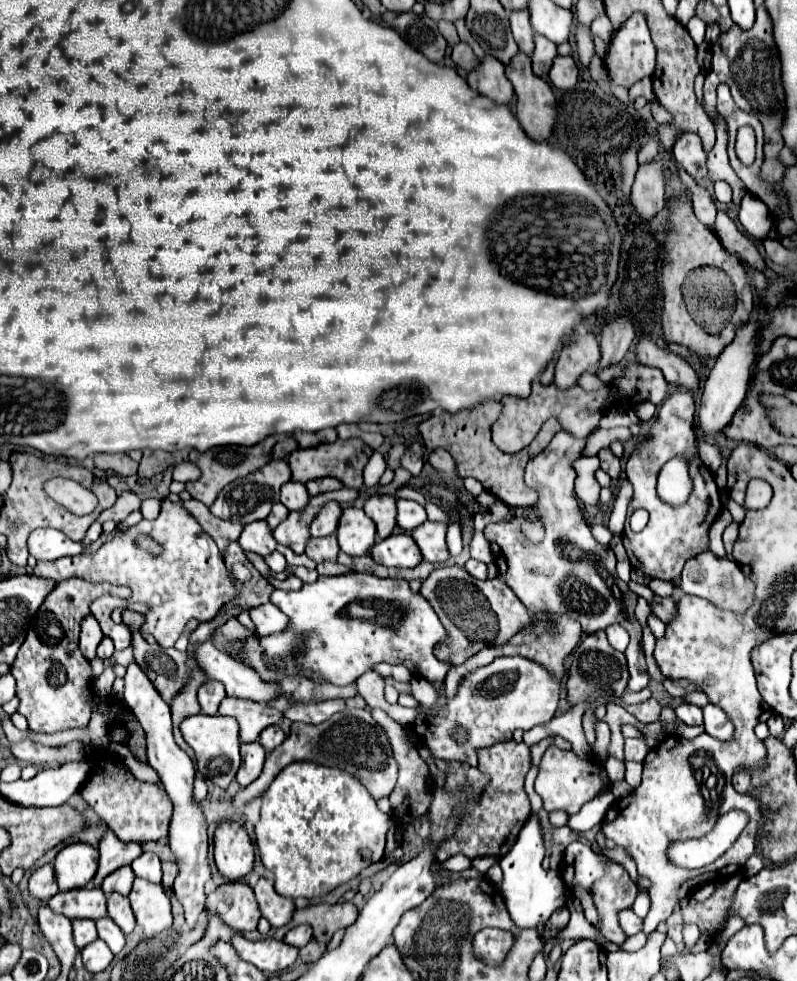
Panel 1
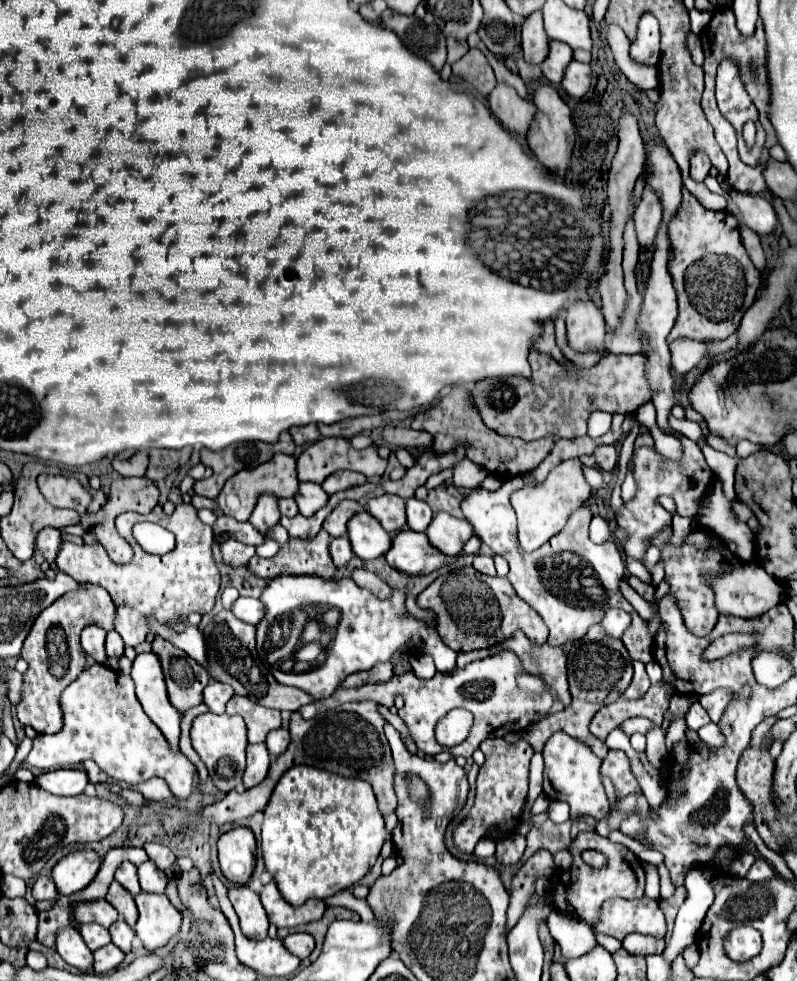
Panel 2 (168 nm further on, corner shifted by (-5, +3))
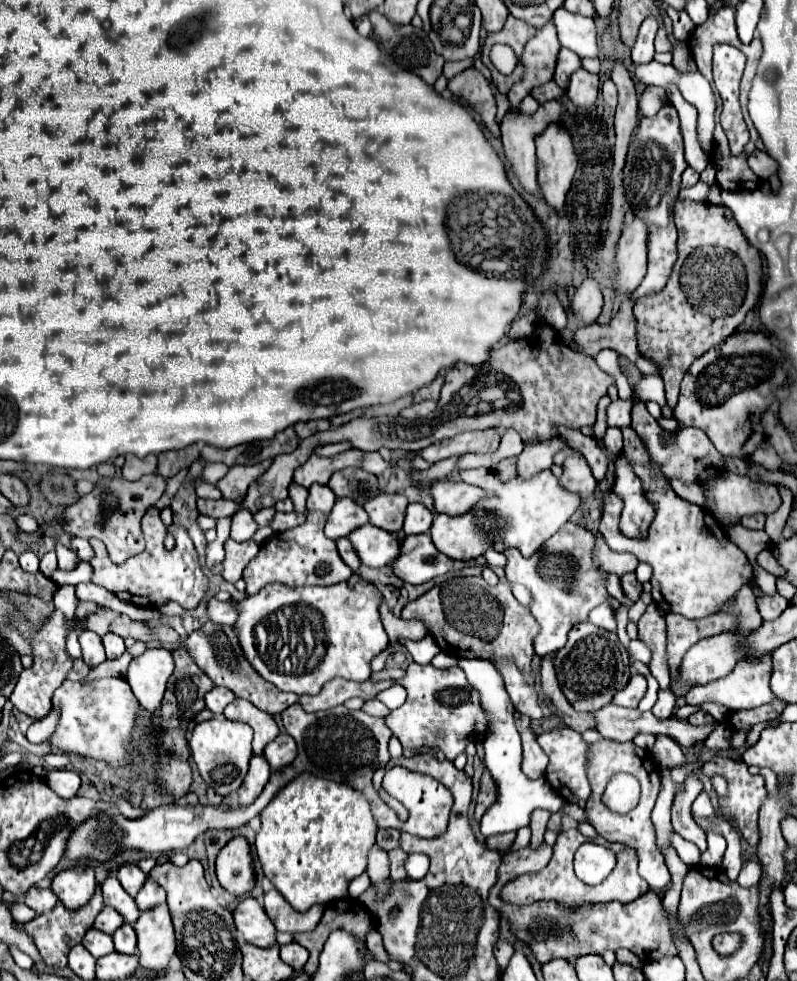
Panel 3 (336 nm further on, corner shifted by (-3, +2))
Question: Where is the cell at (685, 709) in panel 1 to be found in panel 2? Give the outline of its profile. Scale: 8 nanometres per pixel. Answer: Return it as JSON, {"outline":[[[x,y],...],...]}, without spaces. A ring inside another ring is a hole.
{"outline":[[[693,702],[693,706],[689,708],[689,712],[687,712],[685,720],[687,727],[695,731],[711,722],[709,714],[705,712],[705,708],[701,708],[701,704],[699,704],[699,702]]]}

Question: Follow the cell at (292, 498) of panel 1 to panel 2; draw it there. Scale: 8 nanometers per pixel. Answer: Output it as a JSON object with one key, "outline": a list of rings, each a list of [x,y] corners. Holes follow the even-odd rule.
{"outline":[[[301,482],[299,484],[299,494],[295,496],[299,512],[303,516],[313,516],[319,508],[323,508],[329,500],[329,494],[321,488],[321,484],[309,484]]]}

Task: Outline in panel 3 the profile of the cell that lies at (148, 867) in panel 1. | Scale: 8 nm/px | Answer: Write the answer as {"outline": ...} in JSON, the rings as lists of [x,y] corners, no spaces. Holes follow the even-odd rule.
{"outline":[[[147,877],[147,881],[143,883],[139,895],[135,897],[135,901],[137,901],[137,905],[139,905],[141,911],[147,911],[147,909],[151,909],[153,905],[165,901],[165,889],[159,887],[151,877]]]}

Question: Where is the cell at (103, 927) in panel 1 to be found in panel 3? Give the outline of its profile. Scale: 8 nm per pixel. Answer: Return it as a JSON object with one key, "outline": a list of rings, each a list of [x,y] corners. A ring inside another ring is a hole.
{"outline":[[[123,923],[115,933],[113,933],[113,941],[115,941],[115,951],[117,953],[127,953],[133,955],[135,947],[137,947],[137,937],[131,925]]]}

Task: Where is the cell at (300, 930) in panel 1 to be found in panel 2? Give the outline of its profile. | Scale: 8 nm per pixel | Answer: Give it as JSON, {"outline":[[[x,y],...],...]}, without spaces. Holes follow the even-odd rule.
{"outline":[[[289,934],[285,940],[283,940],[283,944],[285,944],[285,948],[293,954],[293,956],[297,956],[299,960],[305,960],[305,958],[309,958],[309,954],[313,952],[313,948],[315,948],[315,940],[313,940],[313,936],[309,936],[309,934]]]}

